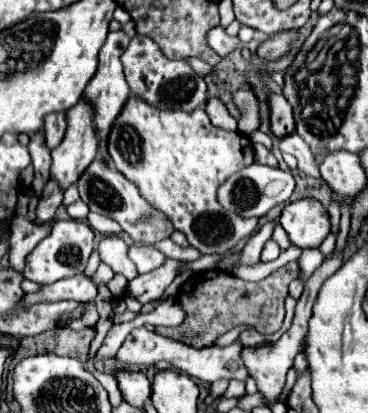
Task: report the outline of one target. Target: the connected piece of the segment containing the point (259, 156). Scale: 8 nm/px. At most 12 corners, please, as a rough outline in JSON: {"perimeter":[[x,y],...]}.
{"perimeter":[[255,144],[255,162],[277,166],[275,156],[263,144]]}

